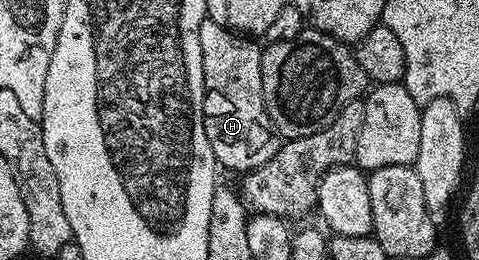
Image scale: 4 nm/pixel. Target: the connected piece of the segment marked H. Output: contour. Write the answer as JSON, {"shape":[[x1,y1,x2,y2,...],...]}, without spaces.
{"shape":[[206,18,199,25,199,56,205,73,205,97,202,121,207,134,207,144,213,149,220,168,246,173,256,171,278,153,280,136,271,126,271,118,263,100,261,85,261,57,258,42,217,25]]}

